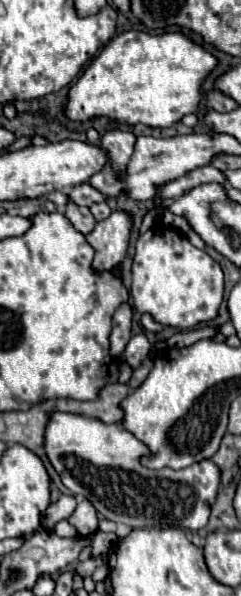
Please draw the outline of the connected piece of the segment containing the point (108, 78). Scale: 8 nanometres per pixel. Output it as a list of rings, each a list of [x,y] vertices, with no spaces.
[[[134,30],[122,32],[122,34],[114,36],[114,38],[102,48],[102,52],[100,52],[96,58],[92,58],[92,62],[84,68],[84,72],[72,82],[72,86],[68,88],[66,104],[64,104],[66,116],[68,116],[68,120],[76,120],[76,122],[90,122],[90,120],[94,120],[94,118],[104,116],[104,118],[108,118],[108,120],[116,120],[118,124],[128,124],[128,126],[144,124],[144,126],[152,126],[152,128],[168,128],[168,126],[180,122],[182,116],[190,114],[190,112],[196,112],[198,102],[200,102],[200,84],[202,84],[202,80],[208,76],[208,72],[210,72],[214,66],[216,66],[216,58],[214,58],[212,54],[208,54],[202,46],[194,44],[192,40],[188,40],[184,34],[178,34],[178,32],[176,32],[176,34],[160,34],[160,36],[152,36],[152,34],[134,32]]]

